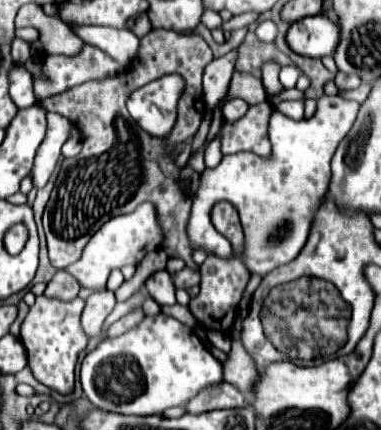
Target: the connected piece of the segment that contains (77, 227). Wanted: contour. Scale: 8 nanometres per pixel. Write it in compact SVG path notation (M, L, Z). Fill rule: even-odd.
M153 29L139 41L137 55L119 75L111 79L81 83L79 87L71 87L59 95L53 95L51 99L41 101L47 111L55 111L67 117L79 129L83 143L83 149L75 159L63 159L55 191L51 195L49 207L45 207L43 213L43 229L49 247L49 261L53 267L63 269L75 263L91 235L101 225L117 215L131 213L139 203L149 201L155 203L155 211L159 211L159 225L167 235L163 251L169 257L185 259L193 271L199 271L199 265L193 263L191 243L187 243L187 219L191 213L191 201L179 189L179 169L171 157L165 157L165 139L151 137L135 121L131 121L125 101L135 89L155 79L165 75L181 75L185 89L179 97L179 117L171 131L169 143L187 141L199 129L207 109L203 101L201 77L205 65L211 63L211 59L211 49L199 35L179 35L175 31Z

